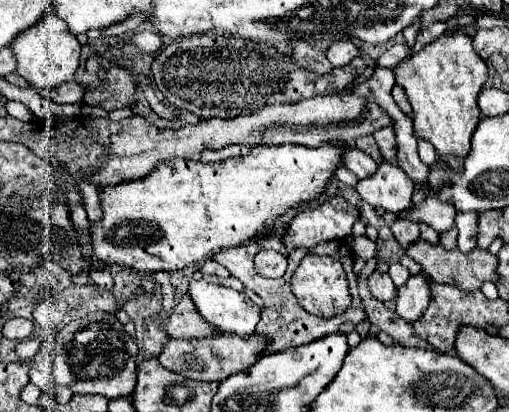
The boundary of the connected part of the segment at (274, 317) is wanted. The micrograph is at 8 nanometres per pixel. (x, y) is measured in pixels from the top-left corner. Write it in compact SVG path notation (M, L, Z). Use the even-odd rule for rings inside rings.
M286 226L278 228L274 234L262 238L262 240L254 240L252 246L254 246L254 252L218 252L214 256L216 262L220 262L222 266L226 266L232 276L236 276L246 288L250 288L252 292L256 292L262 300L264 300L264 310L262 310L262 320L258 322L256 326L256 332L258 334L264 334L270 338L268 342L268 348L264 354L270 354L270 352L278 352L278 350L286 350L286 348L296 348L296 346L302 346L302 344L308 344L308 342L314 342L318 338L324 338L328 334L334 334L334 332L340 332L340 334L348 334L352 332L362 320L366 320L366 312L362 308L362 300L358 296L358 282L356 282L356 276L352 272L352 252L350 252L350 246L346 244L346 240L338 240L338 242L324 242L322 246L316 246L312 250L312 254L322 254L322 256L332 256L334 260L340 260L346 274L348 274L348 284L352 286L352 312L344 312L342 316L336 316L331 319L318 318L318 316L312 316L312 314L306 314L306 310L302 310L302 306L298 306L298 300L294 298L294 294L290 292L290 270L294 270L294 260L296 258L304 258L308 254L308 250L286 250L282 246L282 230L286 230ZM260 250L276 250L280 252L286 260L288 260L288 270L282 278L278 280L270 280L270 278L264 278L260 276L256 270L254 270L254 256L260 252Z

